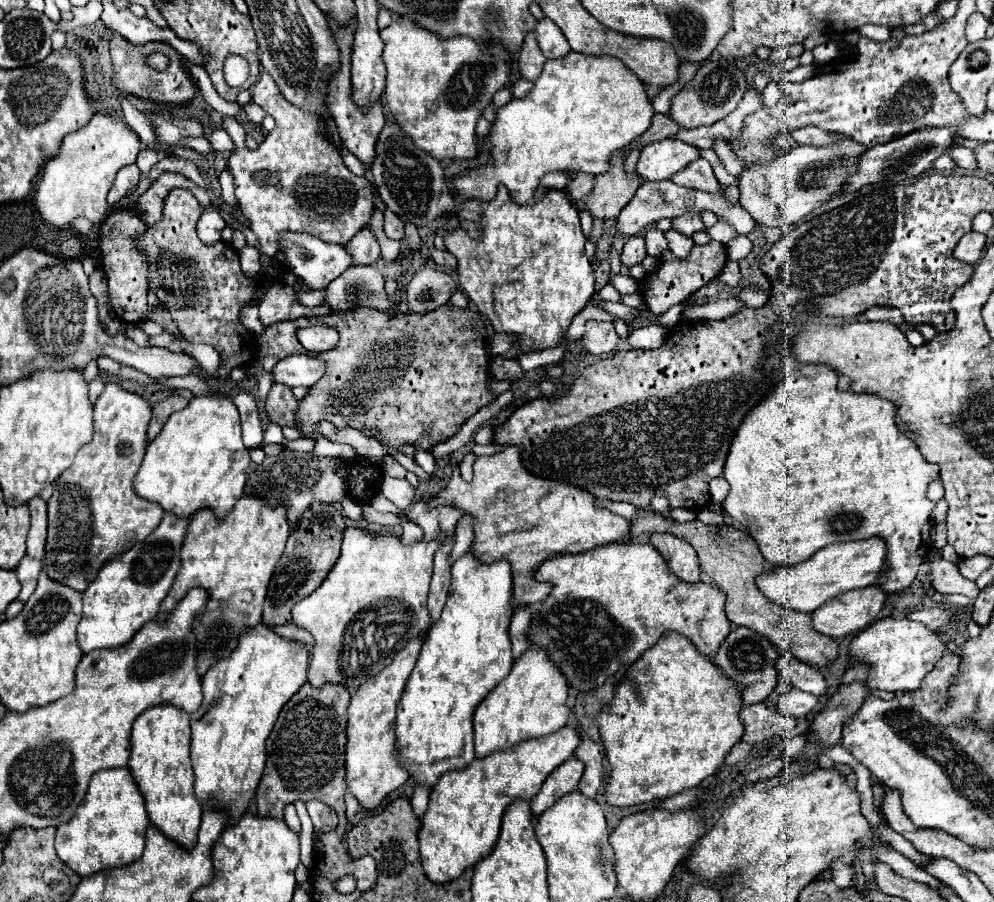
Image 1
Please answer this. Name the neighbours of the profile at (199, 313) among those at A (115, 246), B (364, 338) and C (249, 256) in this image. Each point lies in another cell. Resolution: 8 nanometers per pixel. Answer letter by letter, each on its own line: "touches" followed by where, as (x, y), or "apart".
A: touches (144, 256)
B: touches (256, 347)
C: touches (244, 271)

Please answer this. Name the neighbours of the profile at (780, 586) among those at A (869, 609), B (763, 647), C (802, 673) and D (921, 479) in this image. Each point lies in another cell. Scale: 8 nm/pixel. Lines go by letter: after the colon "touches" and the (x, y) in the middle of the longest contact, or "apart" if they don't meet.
A: touches (842, 594)
B: apart
C: apart
D: touches (847, 541)

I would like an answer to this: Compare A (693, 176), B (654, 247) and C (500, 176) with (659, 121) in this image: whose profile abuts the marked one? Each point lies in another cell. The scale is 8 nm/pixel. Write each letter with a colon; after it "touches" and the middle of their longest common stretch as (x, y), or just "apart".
A: apart
B: apart
C: touches (649, 125)

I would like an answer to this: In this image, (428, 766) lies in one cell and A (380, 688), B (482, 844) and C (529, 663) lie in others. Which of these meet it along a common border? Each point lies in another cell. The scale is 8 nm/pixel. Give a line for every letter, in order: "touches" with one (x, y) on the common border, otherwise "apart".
A: touches (396, 708)
B: touches (454, 769)
C: touches (479, 704)

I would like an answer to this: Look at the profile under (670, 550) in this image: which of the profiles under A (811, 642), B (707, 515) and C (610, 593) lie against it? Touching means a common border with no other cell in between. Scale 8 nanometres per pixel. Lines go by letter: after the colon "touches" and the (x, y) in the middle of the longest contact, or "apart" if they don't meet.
A: touches (685, 542)
B: apart
C: touches (669, 567)

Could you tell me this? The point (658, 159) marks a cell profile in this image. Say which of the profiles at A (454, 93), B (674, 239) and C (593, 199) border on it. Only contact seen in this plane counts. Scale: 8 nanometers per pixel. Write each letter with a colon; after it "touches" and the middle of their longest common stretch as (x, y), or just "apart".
A: apart
B: apart
C: touches (640, 177)

